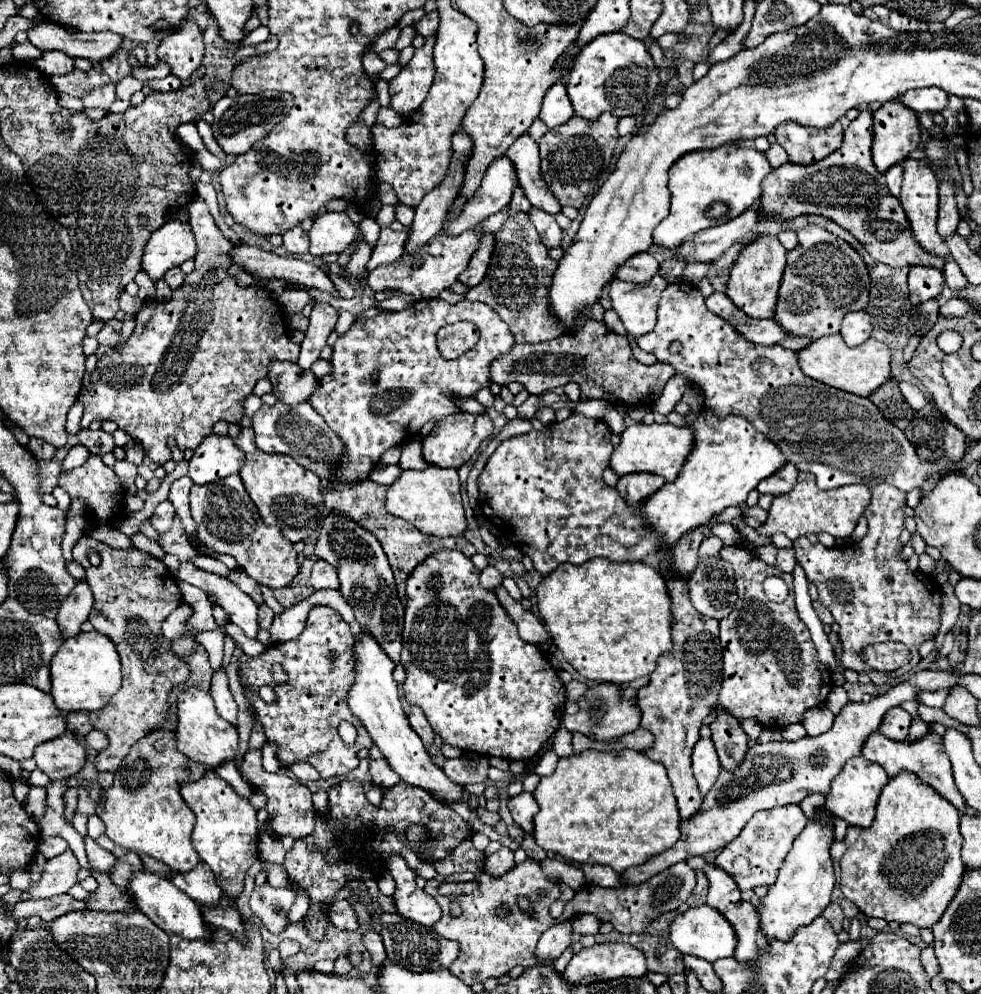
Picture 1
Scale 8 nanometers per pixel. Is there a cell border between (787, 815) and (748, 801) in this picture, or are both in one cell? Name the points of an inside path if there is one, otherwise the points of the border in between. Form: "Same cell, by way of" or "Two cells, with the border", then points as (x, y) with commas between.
Two cells, with the border (735, 839), (753, 815), (763, 813), (764, 810), (773, 809), (776, 806), (791, 803), (799, 804)

